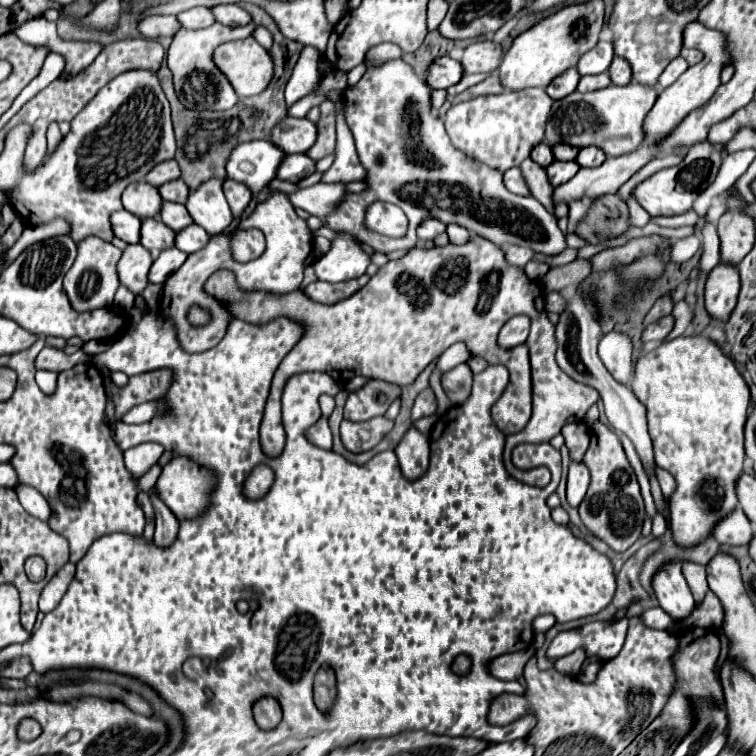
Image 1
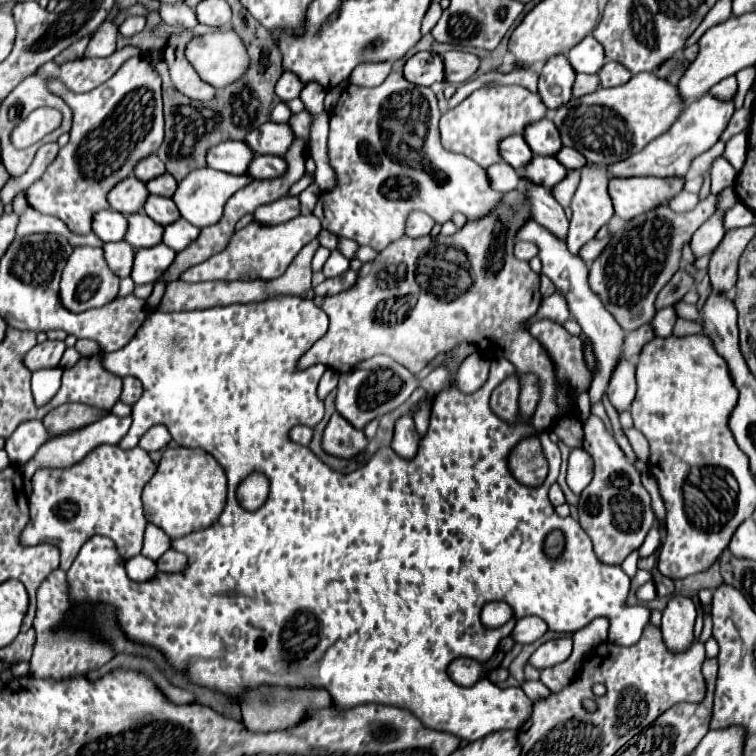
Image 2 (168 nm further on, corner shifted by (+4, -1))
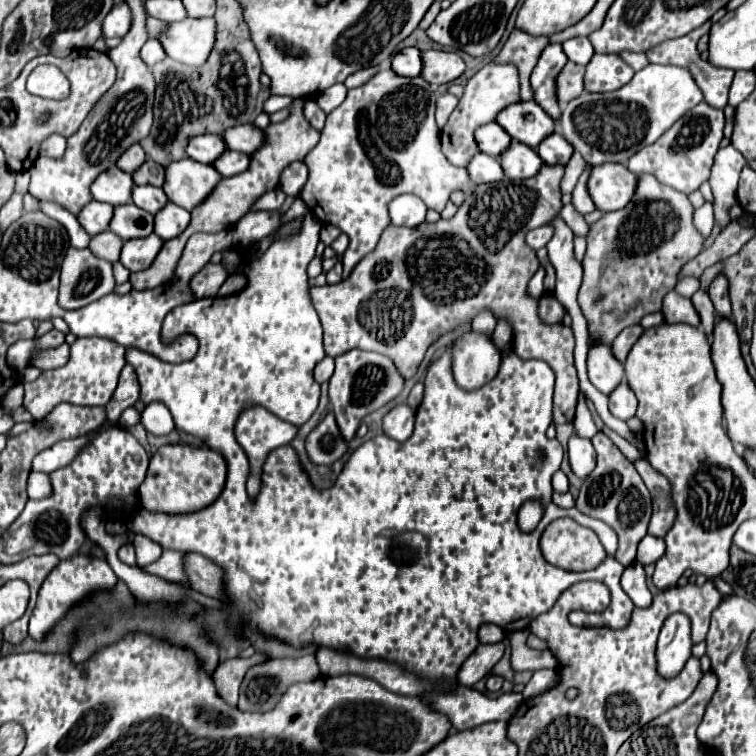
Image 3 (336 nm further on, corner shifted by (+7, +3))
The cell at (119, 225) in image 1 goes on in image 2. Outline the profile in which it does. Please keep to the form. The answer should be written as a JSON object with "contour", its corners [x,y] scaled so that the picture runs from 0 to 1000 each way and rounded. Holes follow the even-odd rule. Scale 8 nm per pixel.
{"contour":[[[143,276],[143,279],[130,279],[124,284],[124,292],[122,292],[122,303],[124,308],[146,321],[146,319],[159,319],[164,316],[164,308],[169,303],[169,292],[161,282],[151,279],[151,276]]]}

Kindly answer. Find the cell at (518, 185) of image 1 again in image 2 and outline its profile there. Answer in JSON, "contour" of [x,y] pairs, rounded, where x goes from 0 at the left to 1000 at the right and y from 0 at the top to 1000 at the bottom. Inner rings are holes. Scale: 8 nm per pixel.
{"contour":[[[656,216],[656,218],[646,221],[643,226],[646,226],[648,245],[651,245],[656,253],[672,255],[675,250],[683,250],[683,247],[688,245],[688,231],[685,231],[672,216]]]}

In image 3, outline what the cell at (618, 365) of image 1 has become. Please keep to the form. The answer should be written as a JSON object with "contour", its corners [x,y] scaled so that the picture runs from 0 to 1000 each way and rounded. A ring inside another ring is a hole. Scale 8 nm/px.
{"contour":[[[821,507],[808,522],[806,522],[806,541],[813,552],[829,557],[840,549],[843,544],[843,525],[840,520],[832,515],[829,507]]]}

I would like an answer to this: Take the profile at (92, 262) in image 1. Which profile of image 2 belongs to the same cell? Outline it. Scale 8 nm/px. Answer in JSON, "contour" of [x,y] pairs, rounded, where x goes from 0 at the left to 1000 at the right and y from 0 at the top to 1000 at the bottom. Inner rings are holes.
{"contour":[[[98,327],[95,337],[90,340],[90,348],[82,358],[79,372],[79,396],[87,409],[95,414],[108,414],[122,406],[135,406],[153,396],[156,390],[156,374],[159,369],[143,356],[143,348],[138,345],[138,335],[132,327]]]}

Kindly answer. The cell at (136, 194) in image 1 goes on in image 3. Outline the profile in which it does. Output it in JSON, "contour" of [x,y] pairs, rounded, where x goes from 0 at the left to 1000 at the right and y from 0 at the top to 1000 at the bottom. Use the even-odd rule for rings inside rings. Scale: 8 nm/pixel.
{"contour":[[[144,221],[142,229],[134,229],[123,245],[120,245],[120,261],[136,269],[144,269],[149,274],[165,271],[173,266],[173,250],[176,250],[176,237],[171,229]]]}

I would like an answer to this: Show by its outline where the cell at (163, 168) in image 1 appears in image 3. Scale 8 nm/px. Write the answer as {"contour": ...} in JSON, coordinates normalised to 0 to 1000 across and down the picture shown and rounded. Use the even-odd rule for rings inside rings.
{"contour":[[[173,192],[157,210],[155,210],[155,221],[165,229],[176,229],[176,224],[181,224],[187,216],[192,213],[192,200],[187,197],[187,192]]]}

